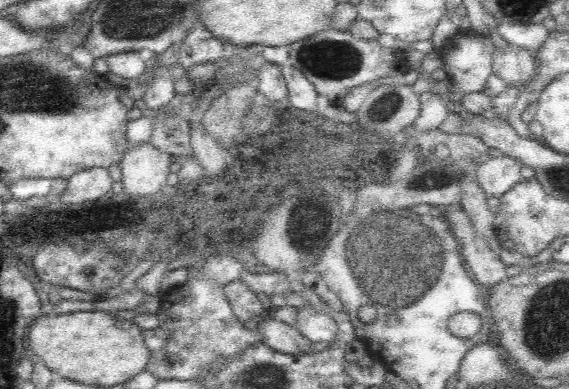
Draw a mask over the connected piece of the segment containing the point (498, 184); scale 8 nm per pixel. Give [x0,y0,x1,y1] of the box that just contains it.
[474,156,523,198]

